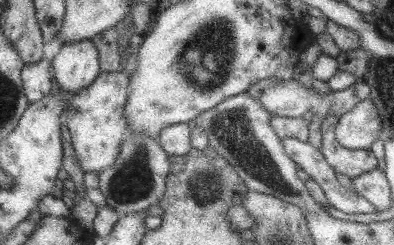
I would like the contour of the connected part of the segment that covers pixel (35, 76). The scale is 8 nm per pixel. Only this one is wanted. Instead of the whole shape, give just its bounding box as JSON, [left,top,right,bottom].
[20,59,52,102]

